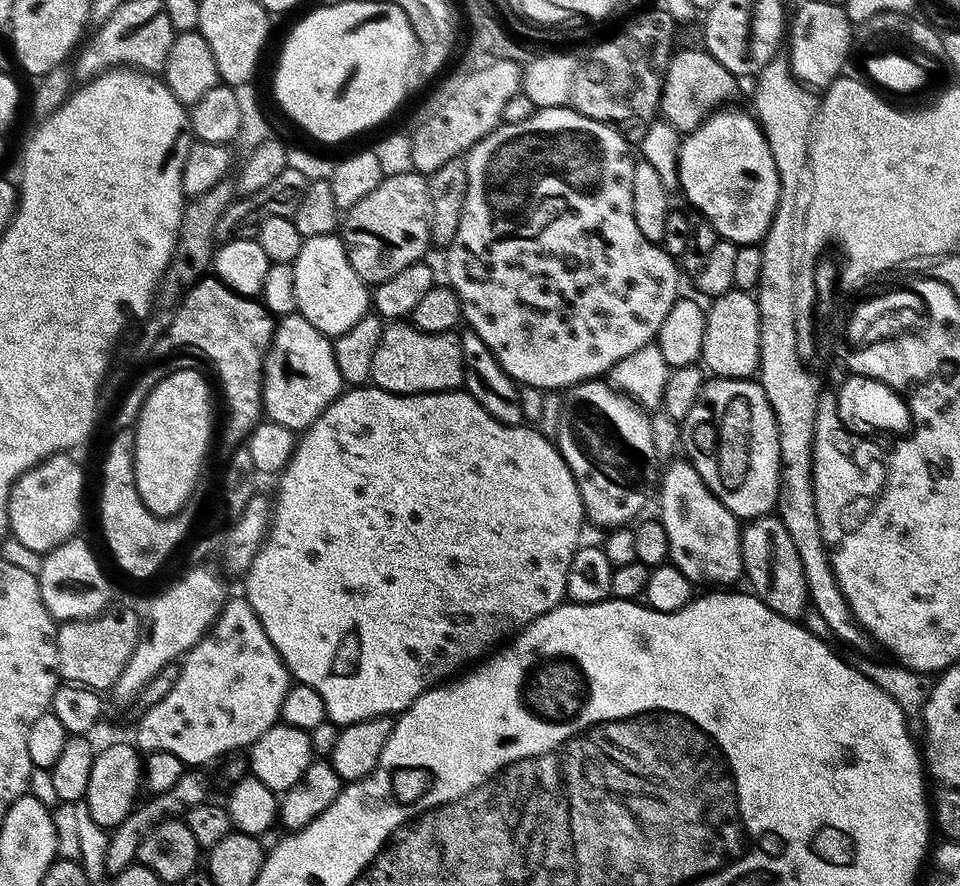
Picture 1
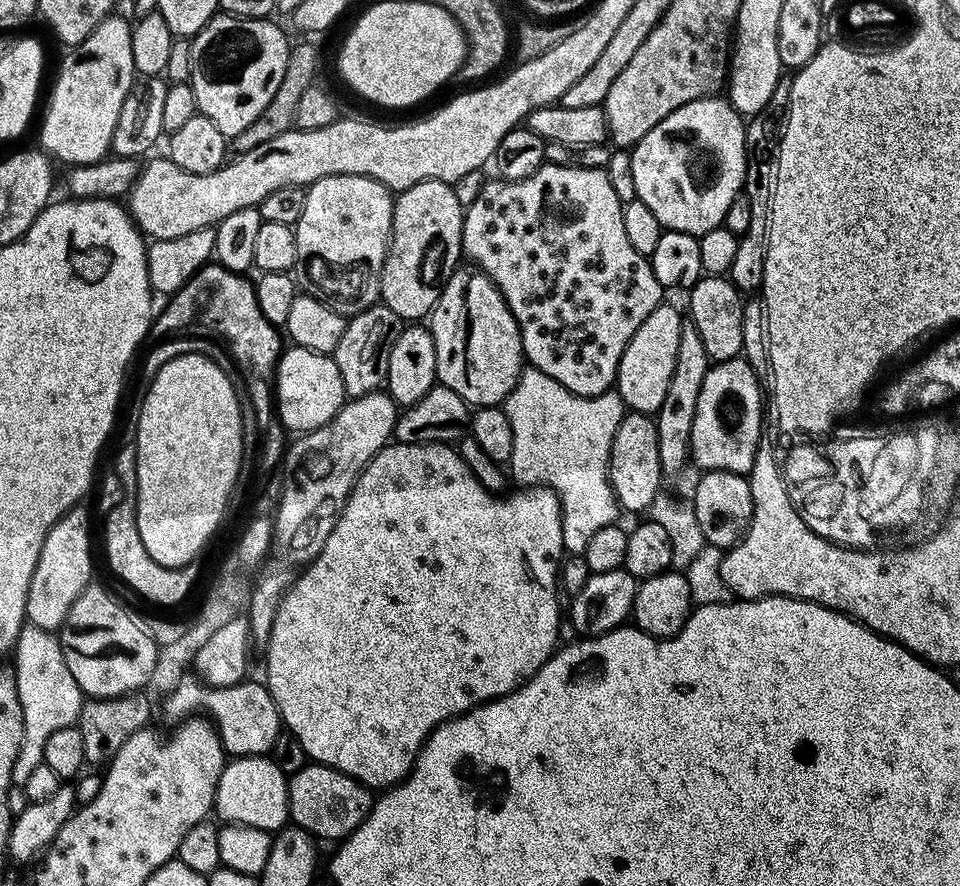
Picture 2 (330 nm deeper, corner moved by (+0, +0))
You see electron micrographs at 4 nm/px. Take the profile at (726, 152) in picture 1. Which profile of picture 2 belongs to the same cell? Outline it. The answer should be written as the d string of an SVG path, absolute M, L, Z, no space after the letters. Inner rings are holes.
M720 94L703 96L701 100L678 106L658 126L654 126L630 149L629 170L633 174L636 199L650 206L661 229L670 232L687 232L694 237L705 236L710 230L721 227L726 210L744 191L744 175L748 169L748 133L746 120L728 98Z

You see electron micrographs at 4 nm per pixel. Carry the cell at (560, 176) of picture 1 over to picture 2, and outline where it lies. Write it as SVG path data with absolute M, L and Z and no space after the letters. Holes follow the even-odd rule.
M543 163L533 176L521 180L489 179L474 198L472 204L467 205L464 214L464 233L462 234L462 252L468 256L479 271L485 272L496 289L504 295L504 301L512 311L512 320L520 328L520 344L524 347L525 361L542 374L554 378L566 390L579 396L600 396L609 391L616 383L616 375L620 369L620 359L638 326L646 322L646 318L665 299L666 289L659 281L653 279L652 265L645 257L640 256L630 246L630 238L626 238L626 226L622 226L624 204L604 168L575 168L569 164Z

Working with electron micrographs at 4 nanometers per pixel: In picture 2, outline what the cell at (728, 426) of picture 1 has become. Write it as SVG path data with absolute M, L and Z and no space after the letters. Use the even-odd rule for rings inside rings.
M743 358L721 360L709 367L702 382L702 394L698 394L698 410L694 414L690 460L704 472L752 471L758 453L761 451L760 431L764 428L764 400L760 397L760 384L756 381L757 369Z

